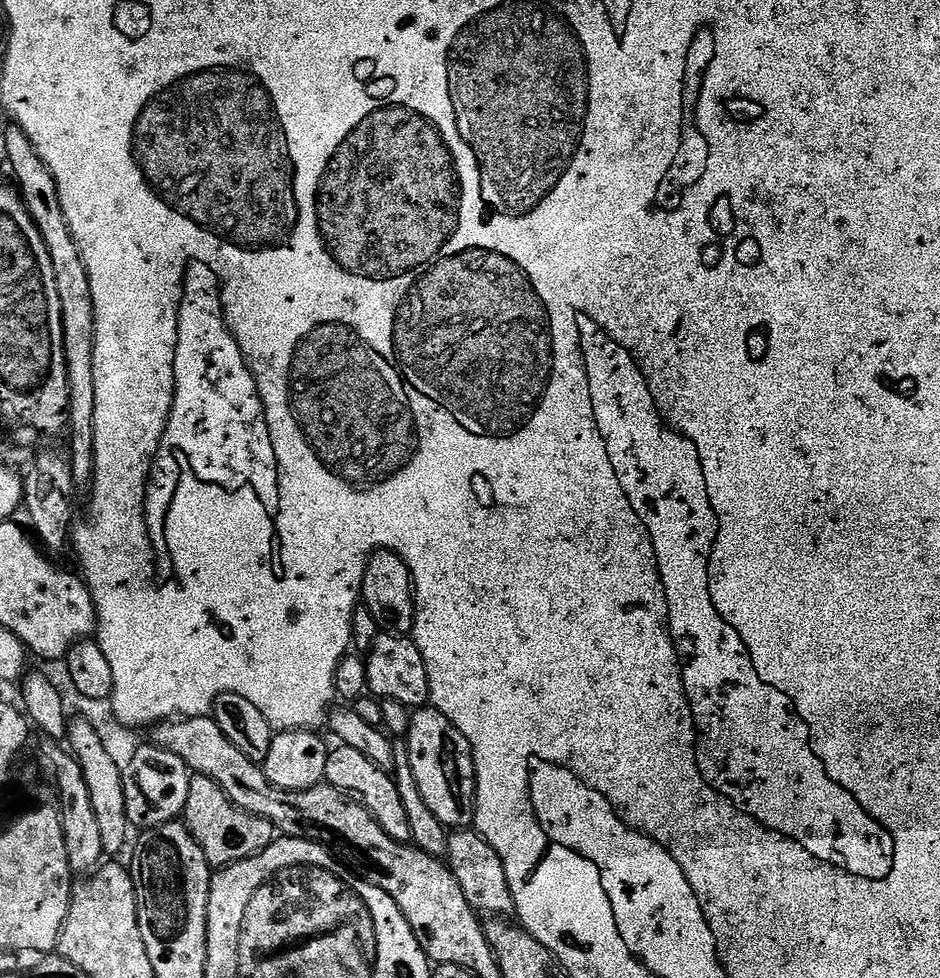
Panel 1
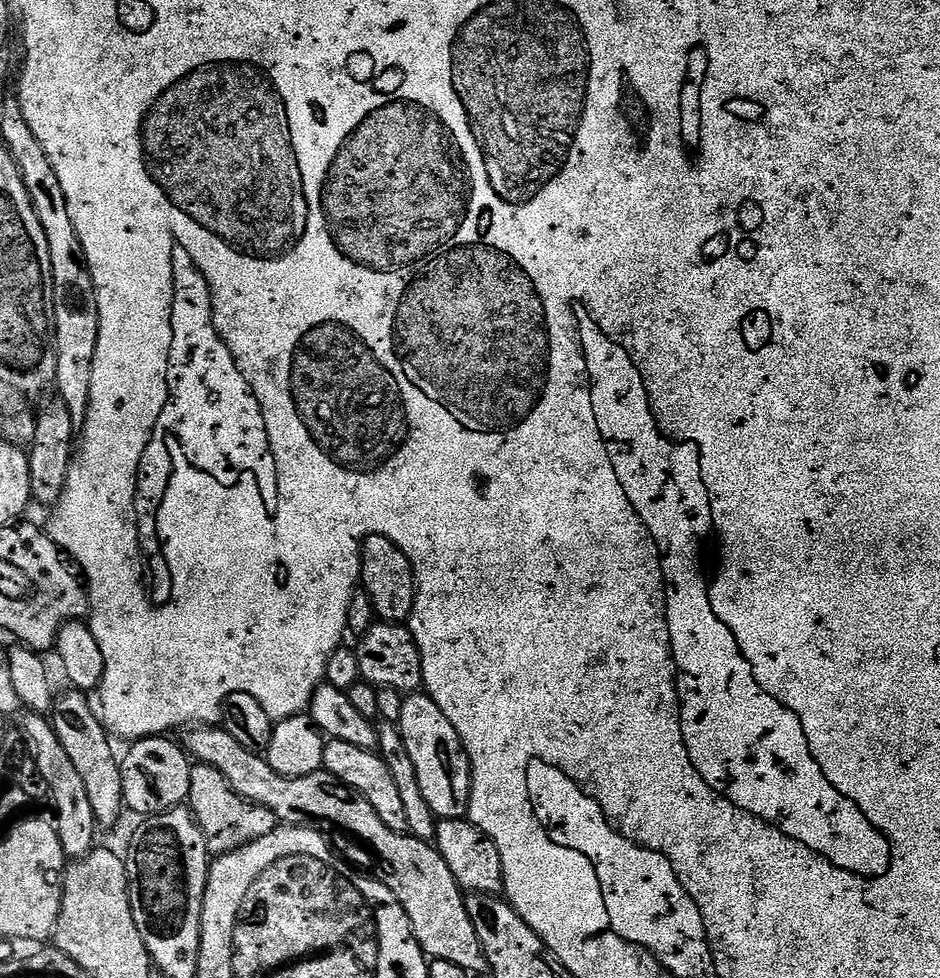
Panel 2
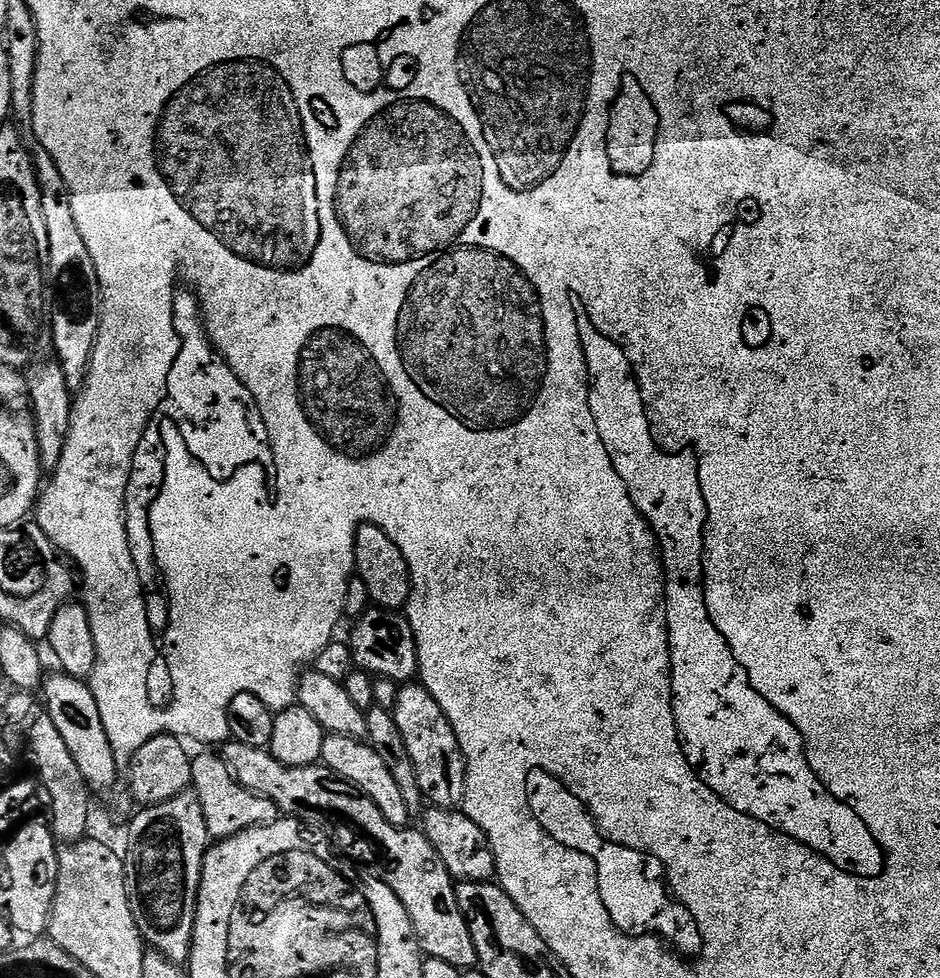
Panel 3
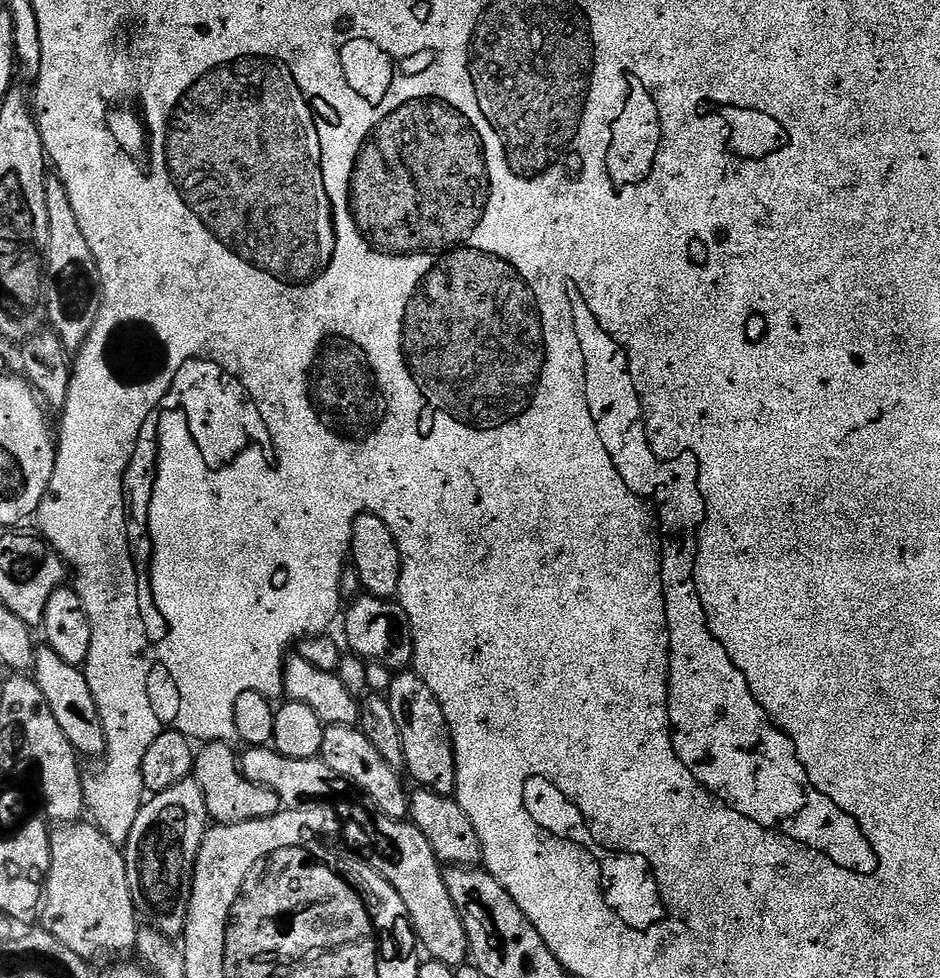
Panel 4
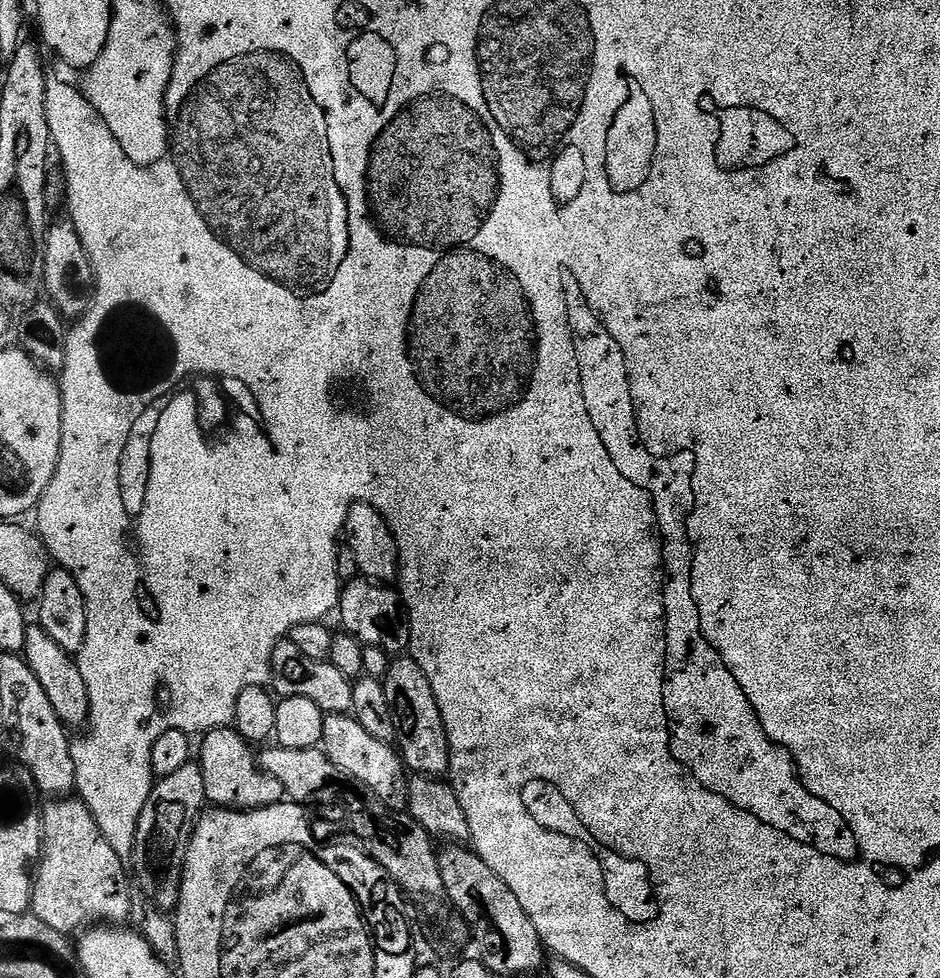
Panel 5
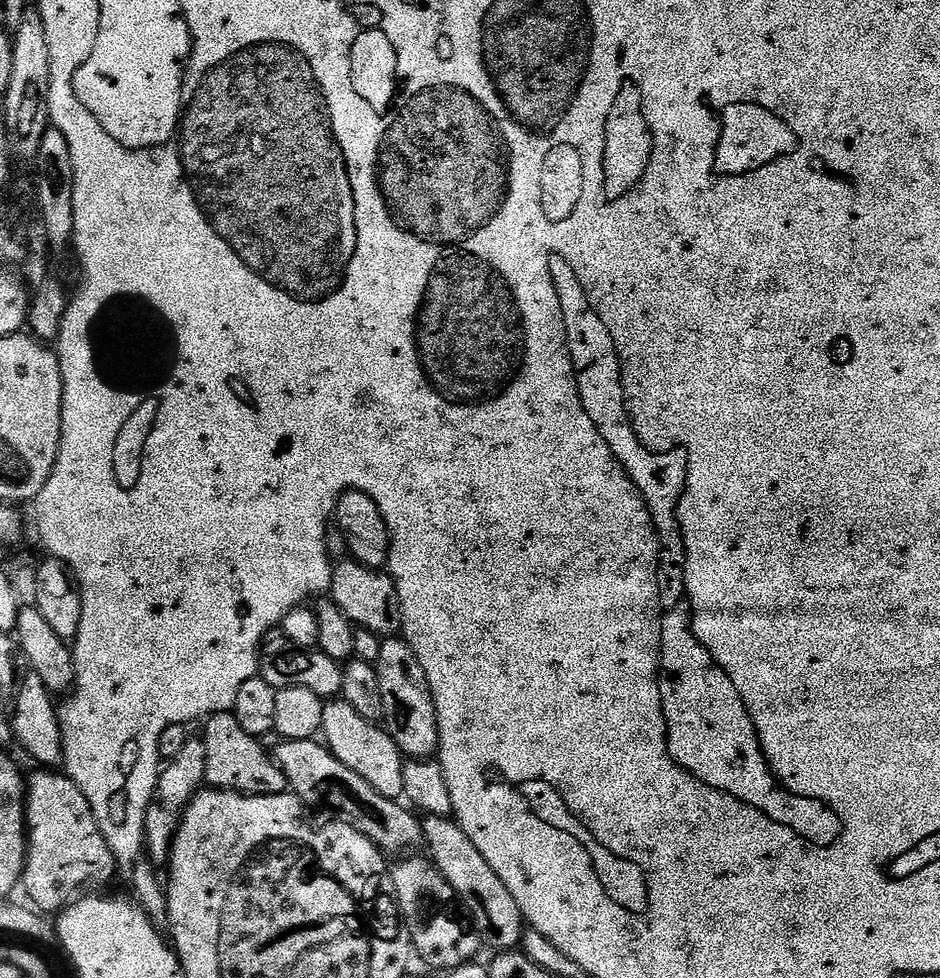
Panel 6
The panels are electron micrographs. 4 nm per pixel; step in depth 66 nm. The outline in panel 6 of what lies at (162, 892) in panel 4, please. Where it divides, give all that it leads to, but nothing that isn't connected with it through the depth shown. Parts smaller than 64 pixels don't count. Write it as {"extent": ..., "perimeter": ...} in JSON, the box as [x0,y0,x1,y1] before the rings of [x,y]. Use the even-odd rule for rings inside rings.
{"extent":[144,738,206,866],"perimeter":[[[189,738],[180,755],[163,765],[152,801],[146,810],[146,822],[144,823],[144,842],[148,859],[153,865],[164,866],[171,860],[172,840],[180,828],[184,812],[188,809],[188,803],[193,800],[197,792],[205,787],[205,774],[206,746],[203,739],[200,738],[196,740]]]}

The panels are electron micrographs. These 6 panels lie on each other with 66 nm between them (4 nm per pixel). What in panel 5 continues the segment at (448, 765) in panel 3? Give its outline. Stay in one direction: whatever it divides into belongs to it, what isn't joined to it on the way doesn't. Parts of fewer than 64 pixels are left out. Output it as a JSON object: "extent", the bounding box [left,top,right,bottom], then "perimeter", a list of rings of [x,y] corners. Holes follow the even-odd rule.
{"extent":[383,655,450,777],"perimeter":[[[397,655],[386,670],[383,681],[386,702],[390,705],[390,715],[394,717],[394,744],[405,769],[421,776],[443,777],[448,772],[450,762],[446,726],[442,722],[434,690],[430,690],[430,682],[426,682],[426,674],[422,674],[422,666],[418,666],[418,662],[414,662],[411,655]]]}

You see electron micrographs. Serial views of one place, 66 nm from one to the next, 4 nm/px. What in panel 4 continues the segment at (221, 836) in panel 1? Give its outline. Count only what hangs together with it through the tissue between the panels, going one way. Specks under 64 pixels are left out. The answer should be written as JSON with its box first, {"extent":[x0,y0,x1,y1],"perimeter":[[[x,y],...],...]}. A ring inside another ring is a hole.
{"extent":[194,740,282,824],"perimeter":[[[209,740],[195,753],[194,779],[202,786],[206,810],[216,824],[237,824],[258,818],[270,818],[282,805],[274,790],[250,782],[240,769],[237,749],[222,740]]]}

